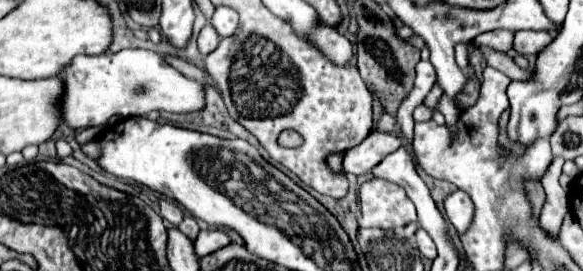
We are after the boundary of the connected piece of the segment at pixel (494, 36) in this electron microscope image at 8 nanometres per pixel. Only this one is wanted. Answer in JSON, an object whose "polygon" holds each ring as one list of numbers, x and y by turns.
{"polygon":[[495,29,495,31,489,31,489,33,481,33,479,37,475,37,473,41,477,45,487,45,487,47,493,47,497,51,503,51,503,53,509,53,513,49,513,37,515,37,515,31,509,31,509,29]]}

